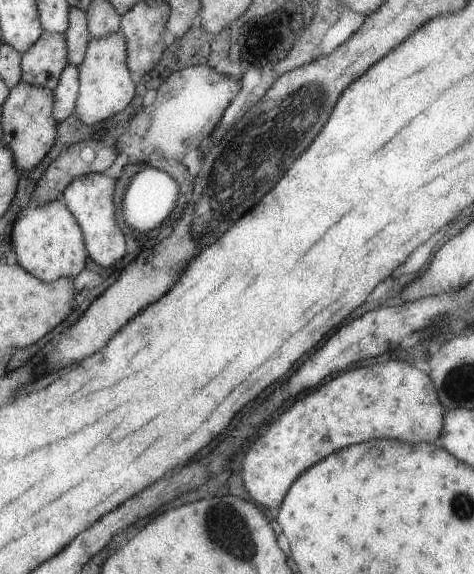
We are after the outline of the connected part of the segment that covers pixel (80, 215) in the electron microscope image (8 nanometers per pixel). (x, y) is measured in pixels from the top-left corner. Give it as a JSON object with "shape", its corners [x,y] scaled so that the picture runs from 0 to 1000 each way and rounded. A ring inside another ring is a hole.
{"shape":[[[188,301],[156,310],[127,343],[171,395],[186,446],[205,460],[232,467],[249,463],[270,449],[268,413],[243,389],[243,359],[238,357],[243,317],[243,312],[222,307],[217,301]]]}

